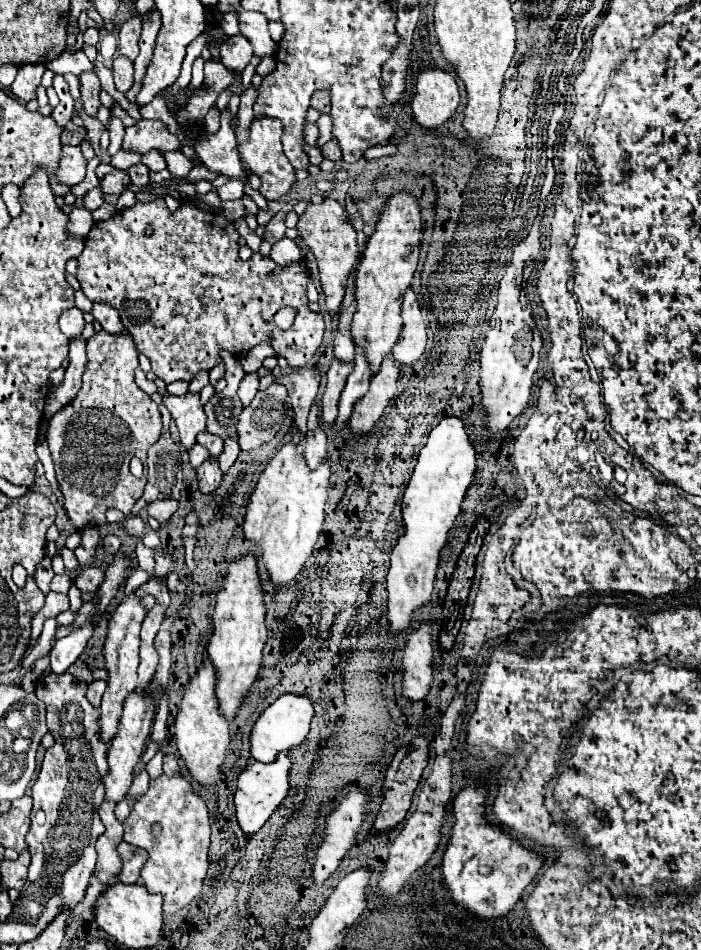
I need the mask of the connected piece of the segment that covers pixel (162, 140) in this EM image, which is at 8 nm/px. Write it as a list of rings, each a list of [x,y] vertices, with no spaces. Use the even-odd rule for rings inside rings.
[[[140,119],[136,121],[134,127],[126,129],[124,135],[124,147],[132,147],[134,151],[146,153],[152,149],[158,151],[176,151],[180,143],[176,143],[176,137],[168,131],[168,127],[162,121],[152,121],[152,119]]]

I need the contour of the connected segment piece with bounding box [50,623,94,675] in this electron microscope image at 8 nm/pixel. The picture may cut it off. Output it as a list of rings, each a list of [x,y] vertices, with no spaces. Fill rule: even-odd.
[[[84,623],[76,633],[60,639],[52,651],[50,651],[50,665],[52,665],[52,673],[62,675],[68,671],[68,667],[78,659],[78,655],[84,651],[88,639],[92,637],[94,627],[90,623]]]

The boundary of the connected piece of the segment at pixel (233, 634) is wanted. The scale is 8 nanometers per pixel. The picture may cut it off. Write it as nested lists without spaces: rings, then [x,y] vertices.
[[[252,555],[242,557],[236,563],[230,563],[228,573],[224,577],[224,585],[216,597],[216,611],[214,611],[214,633],[208,643],[208,657],[216,669],[216,697],[218,697],[218,711],[226,717],[226,721],[234,721],[236,711],[242,705],[248,689],[258,677],[262,649],[268,639],[266,625],[264,625],[264,599],[262,587],[258,581],[258,567]]]

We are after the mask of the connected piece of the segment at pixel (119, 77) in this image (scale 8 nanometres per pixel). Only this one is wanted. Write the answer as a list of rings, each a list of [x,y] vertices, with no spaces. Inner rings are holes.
[[[118,55],[118,57],[114,59],[112,71],[114,71],[116,89],[122,91],[122,93],[126,93],[126,91],[132,87],[132,81],[134,81],[134,79],[132,79],[132,73],[134,73],[132,61],[130,61],[128,57],[124,57],[124,55]]]

